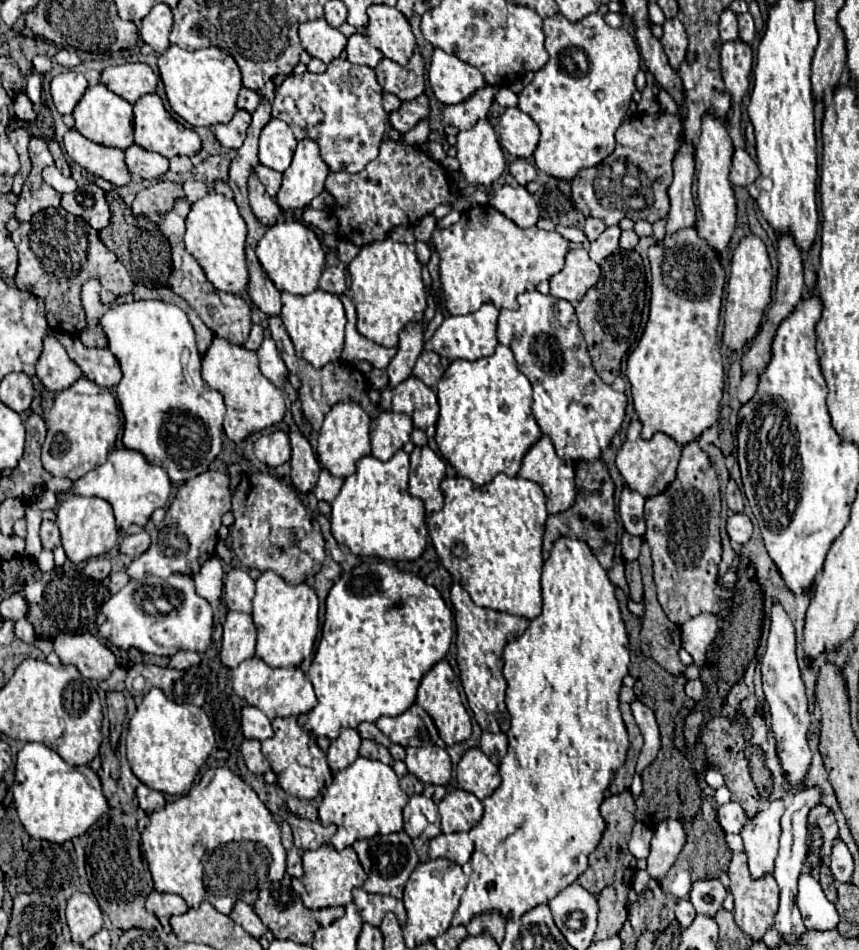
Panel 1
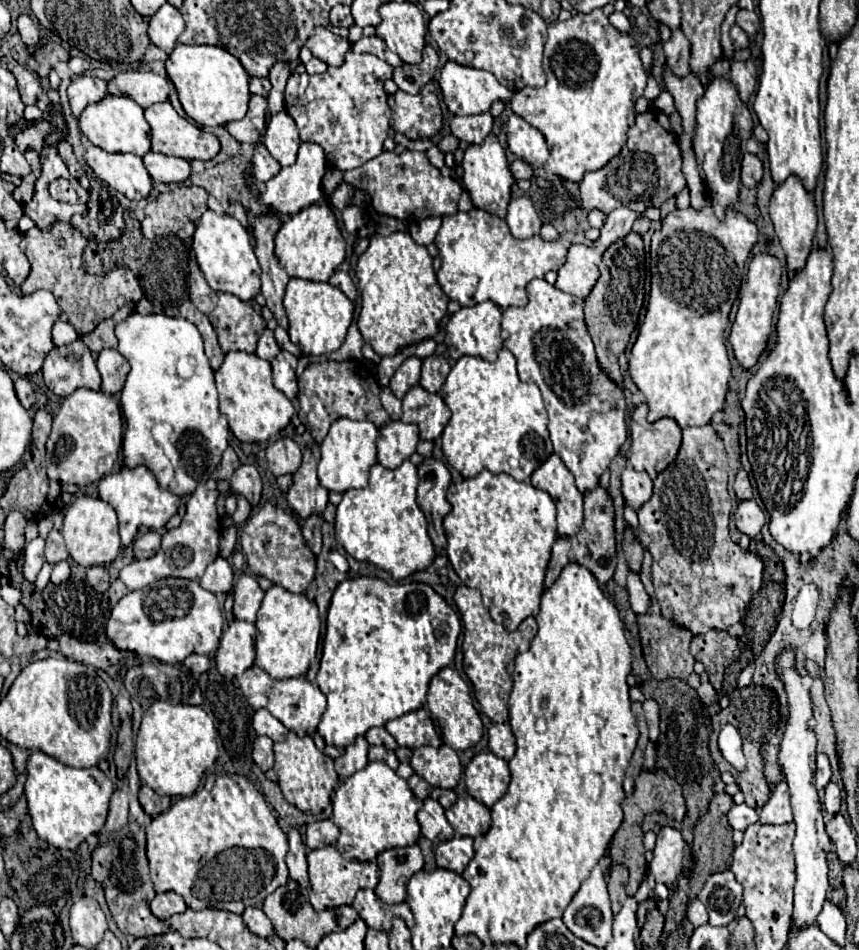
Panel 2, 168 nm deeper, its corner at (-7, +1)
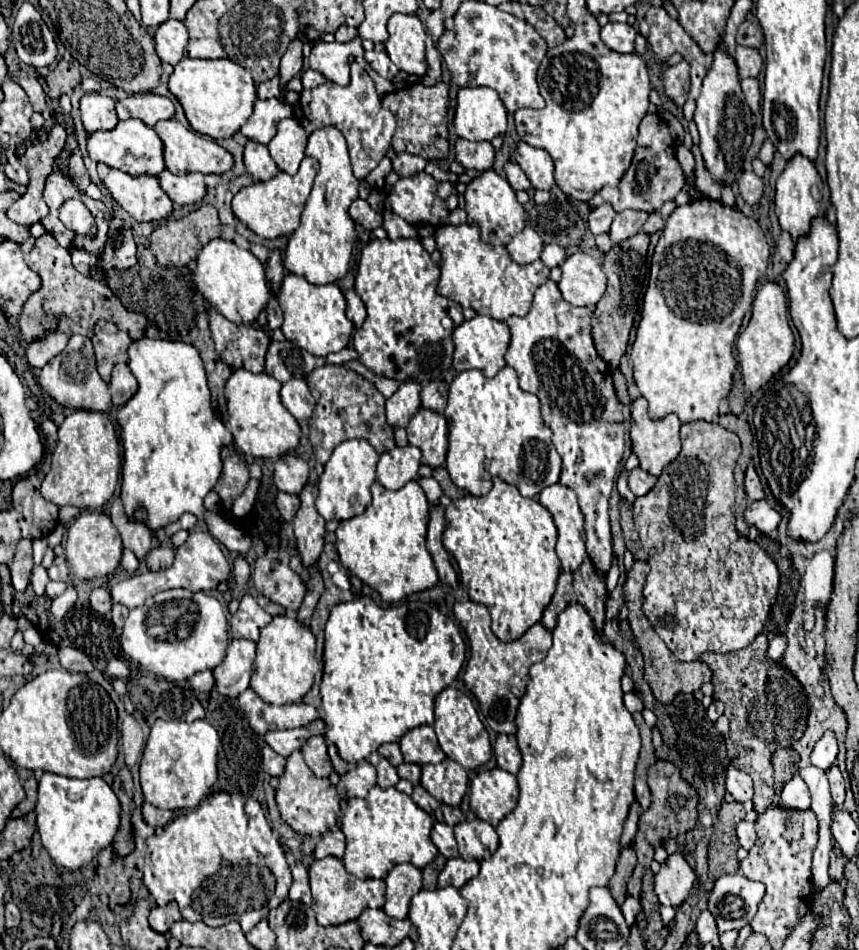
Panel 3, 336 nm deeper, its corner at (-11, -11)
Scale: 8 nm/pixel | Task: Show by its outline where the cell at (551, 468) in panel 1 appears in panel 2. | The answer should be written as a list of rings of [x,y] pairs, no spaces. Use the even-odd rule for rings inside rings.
[[[554,453],[550,455],[534,473],[532,485],[546,491],[558,509],[558,535],[572,537],[582,527],[582,507],[584,497],[574,485],[574,475],[562,465],[562,459]]]

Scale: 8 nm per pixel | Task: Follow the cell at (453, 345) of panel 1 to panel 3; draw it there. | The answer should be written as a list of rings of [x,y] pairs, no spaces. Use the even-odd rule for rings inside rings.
[[[476,315],[454,329],[452,341],[454,341],[452,367],[456,371],[466,371],[472,367],[472,369],[480,369],[486,377],[494,377],[506,365],[504,353],[510,343],[510,329],[504,321],[496,321],[488,315]]]

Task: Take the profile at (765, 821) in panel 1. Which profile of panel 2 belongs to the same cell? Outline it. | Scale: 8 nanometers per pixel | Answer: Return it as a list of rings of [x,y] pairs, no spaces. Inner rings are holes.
[[[780,781],[768,799],[768,803],[760,811],[762,823],[790,823],[792,821],[792,805],[790,805],[790,793],[786,781]]]

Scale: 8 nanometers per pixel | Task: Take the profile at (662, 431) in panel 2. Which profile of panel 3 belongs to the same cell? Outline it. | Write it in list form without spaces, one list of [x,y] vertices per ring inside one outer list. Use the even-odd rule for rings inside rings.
[[[636,399],[632,403],[630,439],[632,439],[632,449],[634,449],[634,453],[638,455],[638,461],[640,461],[640,469],[644,469],[646,473],[650,473],[654,477],[660,477],[664,467],[668,463],[672,463],[680,453],[680,421],[678,421],[678,417],[674,417],[674,413],[666,415],[664,419],[652,421],[648,417],[646,399]]]

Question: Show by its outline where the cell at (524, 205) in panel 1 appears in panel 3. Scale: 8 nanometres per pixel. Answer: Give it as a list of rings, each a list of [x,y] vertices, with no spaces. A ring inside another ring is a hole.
[[[530,223],[520,233],[516,233],[512,237],[512,241],[506,245],[506,249],[510,251],[510,257],[518,263],[536,261],[542,253],[542,247],[544,247],[544,243]]]

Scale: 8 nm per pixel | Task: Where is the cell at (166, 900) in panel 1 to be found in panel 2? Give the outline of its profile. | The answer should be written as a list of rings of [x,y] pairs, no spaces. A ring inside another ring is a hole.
[[[168,891],[168,893],[156,895],[156,897],[152,899],[152,903],[150,903],[150,909],[152,909],[152,913],[154,913],[158,919],[164,921],[164,919],[168,919],[168,917],[172,917],[172,915],[176,915],[176,913],[182,913],[182,911],[186,909],[186,903],[184,903],[184,899],[182,899],[180,895]]]

